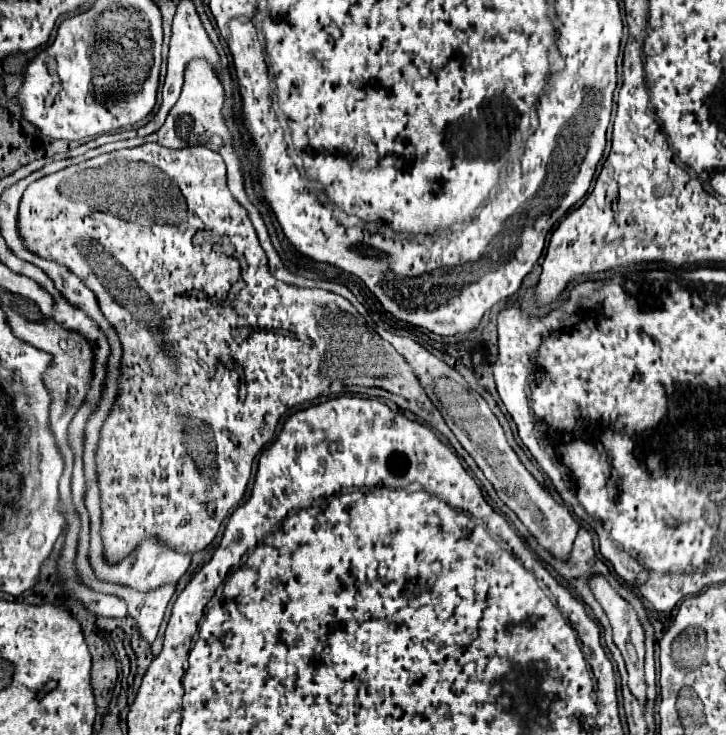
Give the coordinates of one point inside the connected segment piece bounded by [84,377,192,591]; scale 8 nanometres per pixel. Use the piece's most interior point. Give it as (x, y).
(153, 564)

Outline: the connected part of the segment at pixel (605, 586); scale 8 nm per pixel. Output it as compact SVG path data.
M600 575L592 577L592 579L590 579L590 589L592 589L592 593L596 595L598 603L604 607L604 611L606 611L610 623L612 623L614 643L616 643L616 647L620 649L620 653L622 653L622 657L624 657L624 661L626 661L628 687L630 687L632 695L634 695L640 703L644 703L644 701L646 701L646 687L644 687L644 631L642 631L642 625L640 625L640 621L638 621L634 609L630 607L630 603L624 601L624 599L610 587L610 583L608 583L604 577L600 577Z

